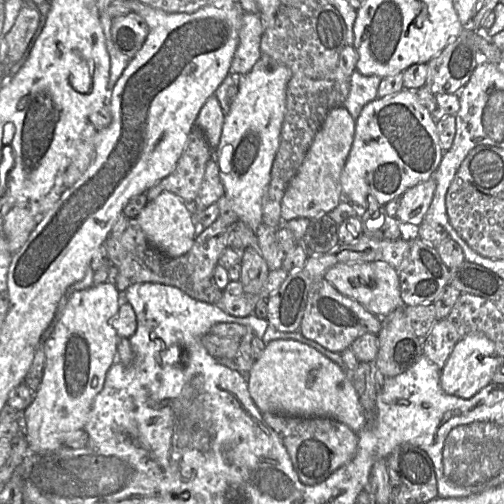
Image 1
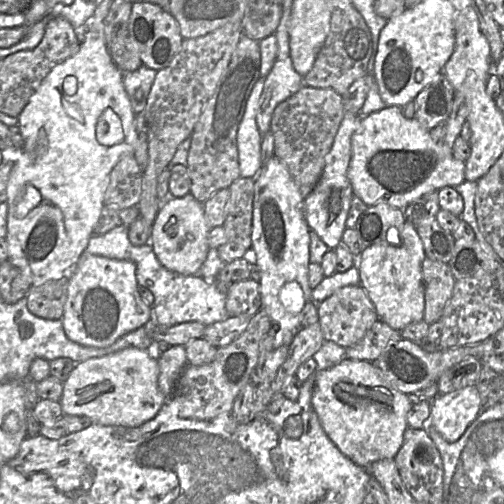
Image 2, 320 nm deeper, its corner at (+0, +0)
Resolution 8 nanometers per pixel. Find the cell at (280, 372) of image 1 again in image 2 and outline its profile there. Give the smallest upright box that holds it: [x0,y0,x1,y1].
[311,358,415,470]

